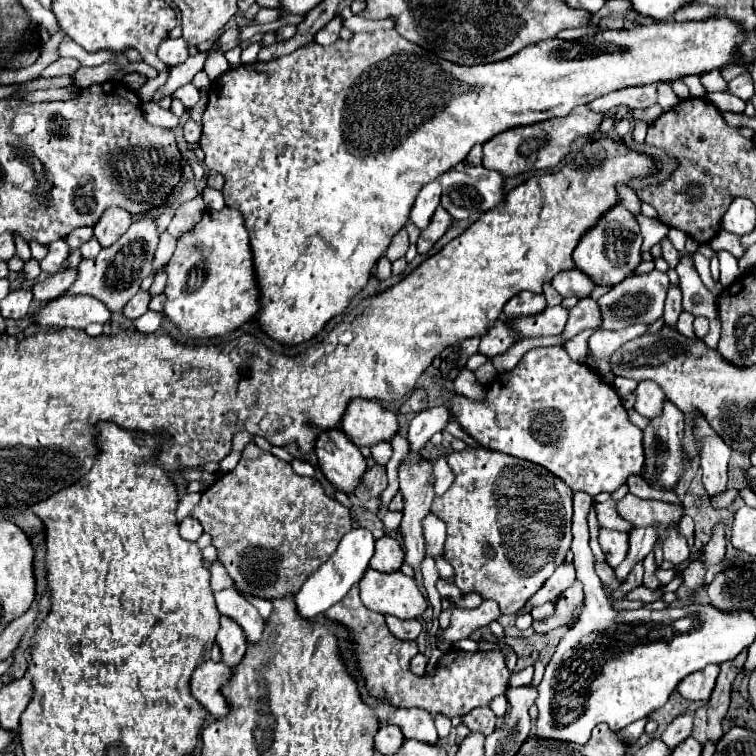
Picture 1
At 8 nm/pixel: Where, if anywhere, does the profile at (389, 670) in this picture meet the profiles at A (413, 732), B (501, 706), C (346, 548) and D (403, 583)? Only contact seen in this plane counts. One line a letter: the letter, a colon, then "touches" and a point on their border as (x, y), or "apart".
A: touches (417, 707)
B: touches (494, 698)
C: touches (339, 600)
D: touches (364, 603)

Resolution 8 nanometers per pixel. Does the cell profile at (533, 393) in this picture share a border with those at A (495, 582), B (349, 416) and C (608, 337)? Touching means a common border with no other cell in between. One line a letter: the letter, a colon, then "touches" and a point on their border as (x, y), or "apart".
A: touches (530, 462)
B: apart
C: touches (595, 369)

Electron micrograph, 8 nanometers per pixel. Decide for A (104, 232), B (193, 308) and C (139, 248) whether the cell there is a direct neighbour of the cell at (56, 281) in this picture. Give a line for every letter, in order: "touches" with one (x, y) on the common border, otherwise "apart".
A: apart
B: apart
C: touches (73, 282)

